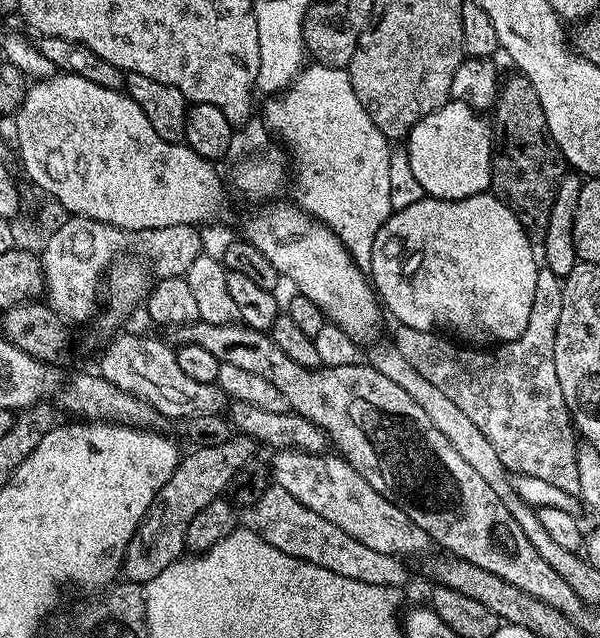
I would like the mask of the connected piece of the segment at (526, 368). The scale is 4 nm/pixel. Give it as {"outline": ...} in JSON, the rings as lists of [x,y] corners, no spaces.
{"outline":[[[543,267],[540,268],[537,275],[537,291],[533,295],[533,311],[529,315],[529,327],[525,327],[523,334],[515,341],[494,346],[488,351],[483,347],[464,347],[462,344],[456,343],[454,340],[448,339],[435,331],[426,333],[417,327],[405,327],[404,325],[396,324],[394,326],[395,337],[393,337],[393,343],[397,347],[397,351],[401,351],[401,355],[405,355],[405,359],[409,359],[409,363],[413,363],[413,367],[417,367],[417,371],[421,371],[421,375],[425,375],[425,379],[429,379],[429,383],[433,383],[440,391],[445,391],[445,395],[449,395],[449,399],[453,399],[453,403],[457,403],[457,407],[461,407],[461,411],[465,411],[465,415],[469,415],[469,419],[473,419],[473,423],[477,423],[481,435],[485,435],[485,439],[489,439],[489,443],[493,443],[493,447],[497,447],[497,455],[501,455],[501,463],[507,470],[515,475],[536,476],[537,479],[553,483],[554,487],[559,487],[562,491],[578,494],[577,430],[571,420],[571,413],[567,409],[565,395],[561,395],[561,383],[557,383],[557,363],[553,359],[553,343],[557,339],[557,322],[561,320],[562,298],[563,281],[557,275],[553,275],[553,271]]]}

